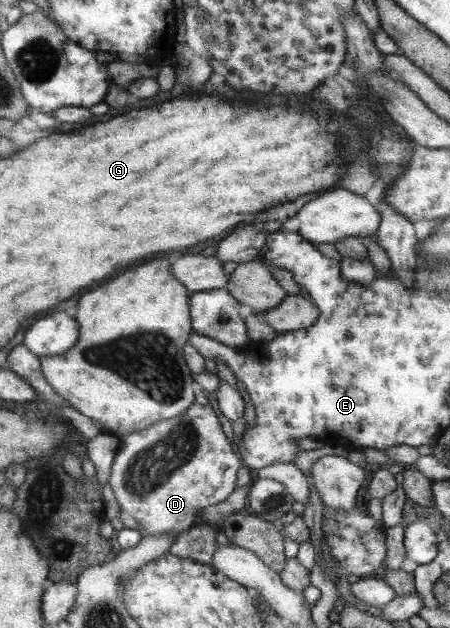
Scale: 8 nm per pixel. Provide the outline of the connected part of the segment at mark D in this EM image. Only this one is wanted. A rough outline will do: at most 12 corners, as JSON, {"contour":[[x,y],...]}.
{"contour":[[211,406],[119,436],[108,482],[140,538],[236,488]]}

